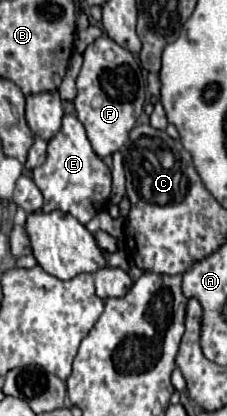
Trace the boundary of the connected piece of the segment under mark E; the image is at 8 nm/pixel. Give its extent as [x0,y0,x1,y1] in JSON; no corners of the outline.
[33,114,111,224]

